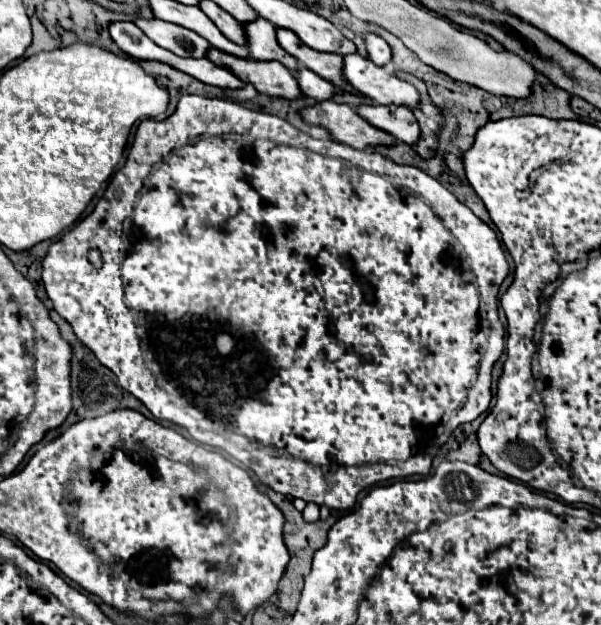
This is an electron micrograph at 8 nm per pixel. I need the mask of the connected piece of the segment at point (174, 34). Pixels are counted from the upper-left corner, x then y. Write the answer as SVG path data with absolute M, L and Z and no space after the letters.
M136 17L134 23L160 47L172 51L178 57L192 57L192 59L202 59L206 57L208 49L212 49L212 45L208 45L208 41L204 37L200 37L198 33L184 29L180 25L172 25L168 21L148 21L142 17Z

